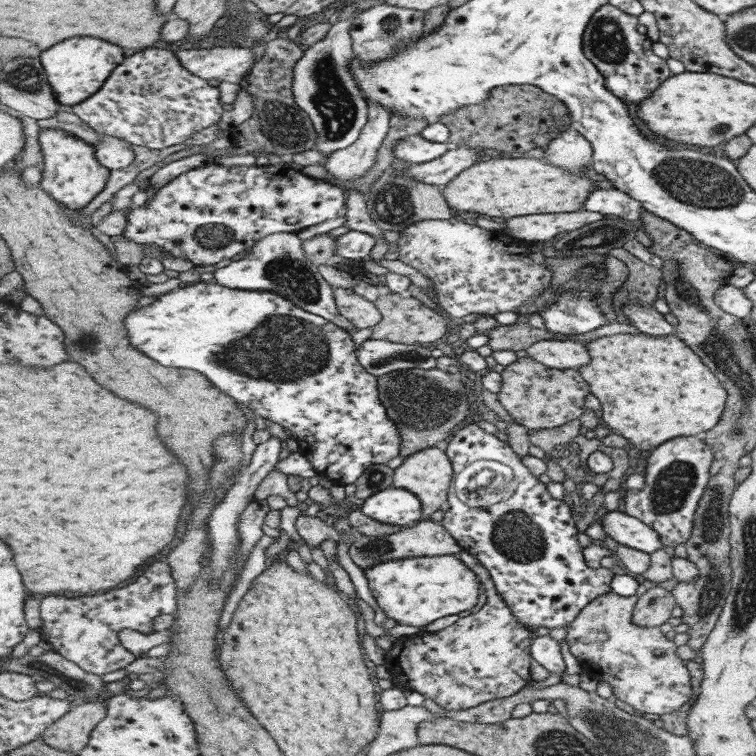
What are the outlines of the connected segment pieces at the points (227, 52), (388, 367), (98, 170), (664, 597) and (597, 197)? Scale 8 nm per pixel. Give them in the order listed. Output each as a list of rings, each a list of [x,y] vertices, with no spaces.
[[[253,46],[211,47],[209,49],[183,49],[176,52],[189,72],[204,80],[239,83],[247,79],[255,66]]]
[[[371,340],[361,343],[358,350],[359,361],[367,372],[376,377],[398,370],[437,368],[439,362],[430,347],[419,344],[399,344],[389,340]]]
[[[41,128],[39,141],[45,158],[41,185],[70,213],[73,214],[85,208],[105,190],[111,178],[111,170],[99,162],[95,145],[75,136],[73,132],[59,130],[59,128]]]
[[[659,586],[649,588],[635,604],[633,624],[647,629],[659,627],[669,618],[669,612],[673,610],[673,606],[676,606],[676,604],[672,592],[667,592]]]
[[[617,187],[591,192],[589,198],[591,200],[589,200],[589,204],[585,204],[587,206],[585,209],[603,216],[621,216],[626,220],[637,221],[645,212],[639,200],[635,200]]]

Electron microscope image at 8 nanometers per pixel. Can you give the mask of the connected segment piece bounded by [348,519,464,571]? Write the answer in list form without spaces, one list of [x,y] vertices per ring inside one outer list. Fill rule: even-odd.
[[[424,519],[395,534],[382,537],[361,535],[359,540],[350,545],[348,554],[353,562],[364,571],[370,566],[380,564],[380,561],[388,562],[389,560],[419,556],[453,555],[463,550],[464,548],[459,544],[459,541],[441,522]]]

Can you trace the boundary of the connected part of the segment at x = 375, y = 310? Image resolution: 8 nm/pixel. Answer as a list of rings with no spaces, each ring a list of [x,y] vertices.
[[[334,287],[334,296],[339,312],[355,324],[357,330],[373,328],[383,320],[382,312],[375,302],[355,294],[352,289]]]

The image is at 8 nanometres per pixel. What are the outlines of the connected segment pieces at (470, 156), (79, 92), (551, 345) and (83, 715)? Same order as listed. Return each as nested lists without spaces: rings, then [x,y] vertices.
[[[459,147],[456,150],[449,150],[444,156],[431,162],[407,165],[405,176],[443,188],[464,170],[471,168],[479,160],[479,155],[484,154],[485,152],[475,152],[469,147]]]
[[[79,36],[65,42],[59,42],[55,48],[49,48],[39,54],[43,66],[46,68],[51,89],[58,102],[65,106],[65,110],[78,106],[94,96],[114,74],[114,70],[126,59],[123,48],[117,44],[109,44],[107,40]]]
[[[541,340],[531,345],[526,352],[528,357],[549,368],[578,369],[591,362],[587,344],[571,340]]]
[[[106,700],[81,702],[71,714],[48,727],[41,737],[53,748],[79,753],[88,745],[95,727],[107,716]]]

